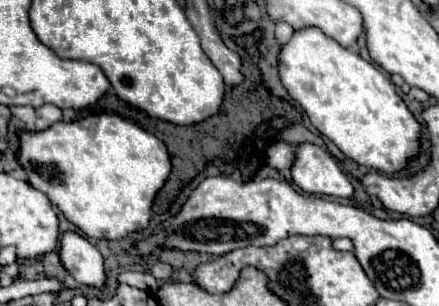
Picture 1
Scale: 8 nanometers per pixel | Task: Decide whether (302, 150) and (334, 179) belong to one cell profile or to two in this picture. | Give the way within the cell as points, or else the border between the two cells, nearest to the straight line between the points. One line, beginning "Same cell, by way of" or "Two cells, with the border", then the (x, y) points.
Same cell, by way of (319, 168)

